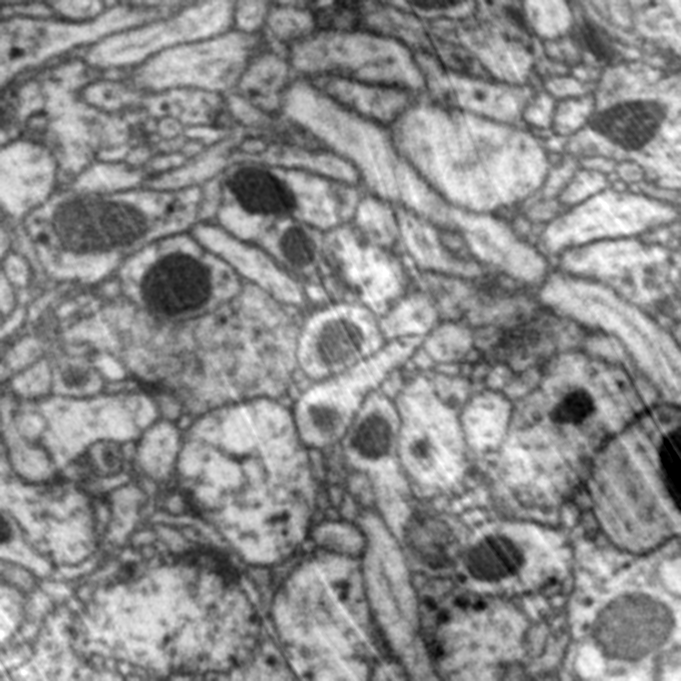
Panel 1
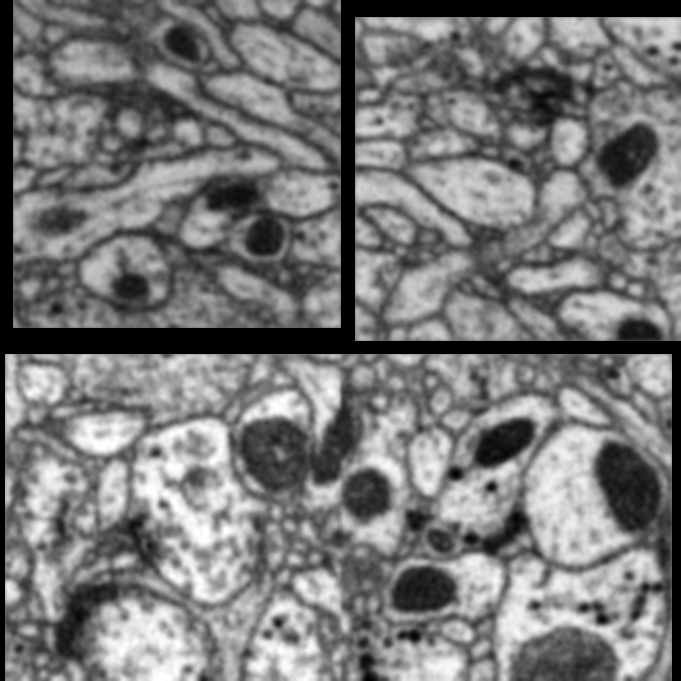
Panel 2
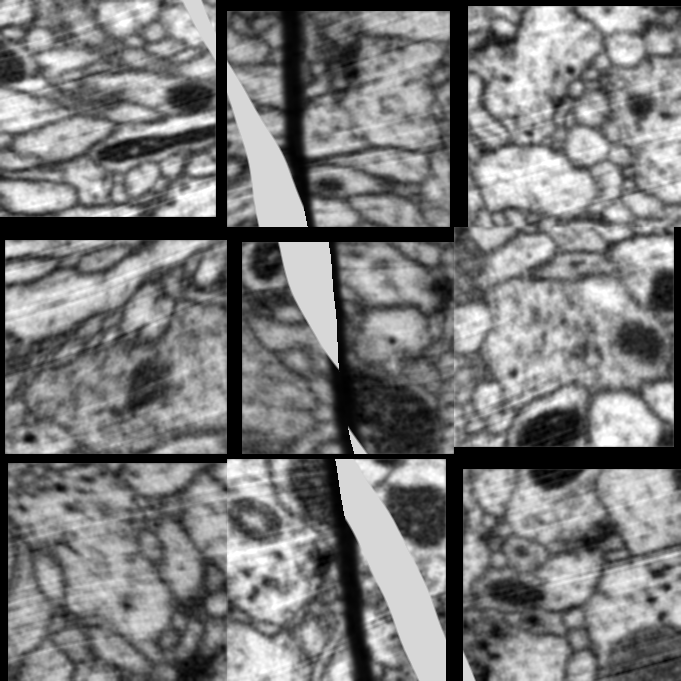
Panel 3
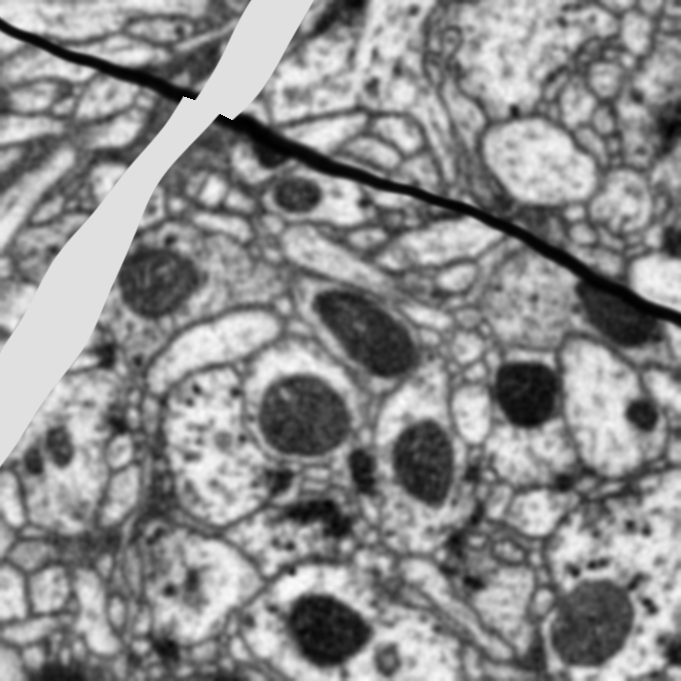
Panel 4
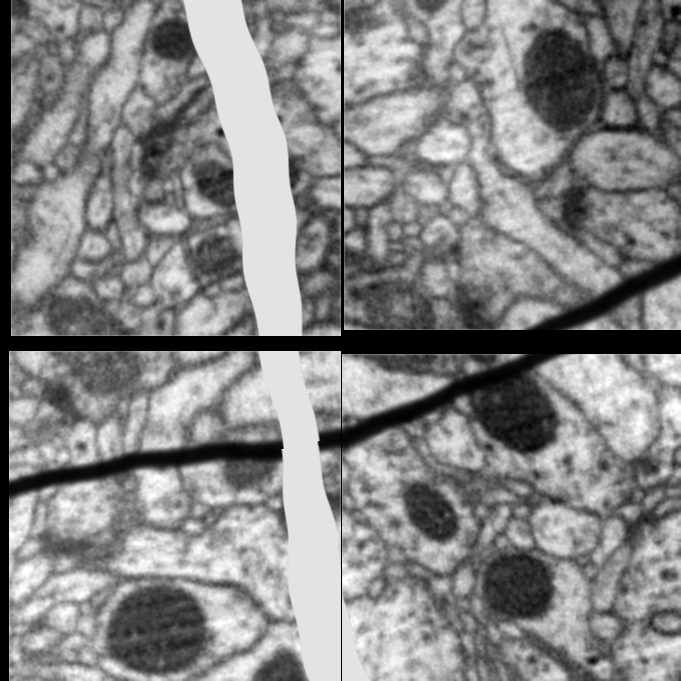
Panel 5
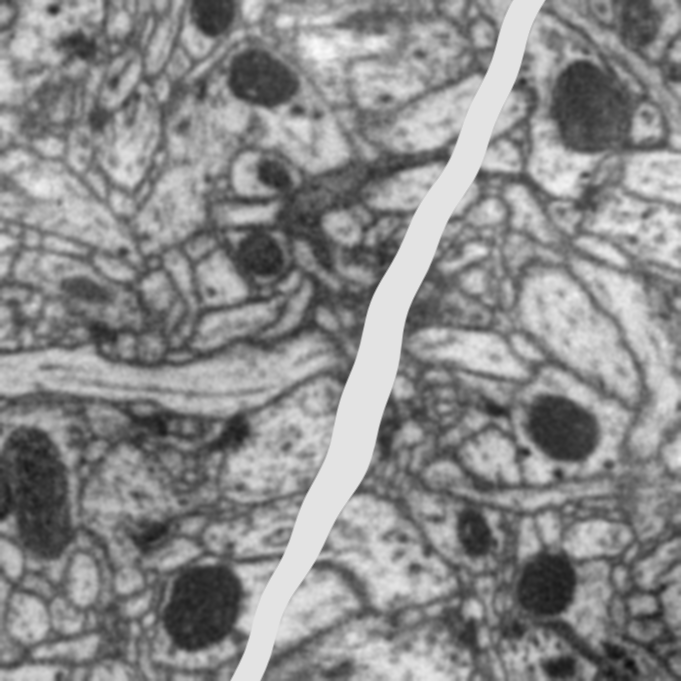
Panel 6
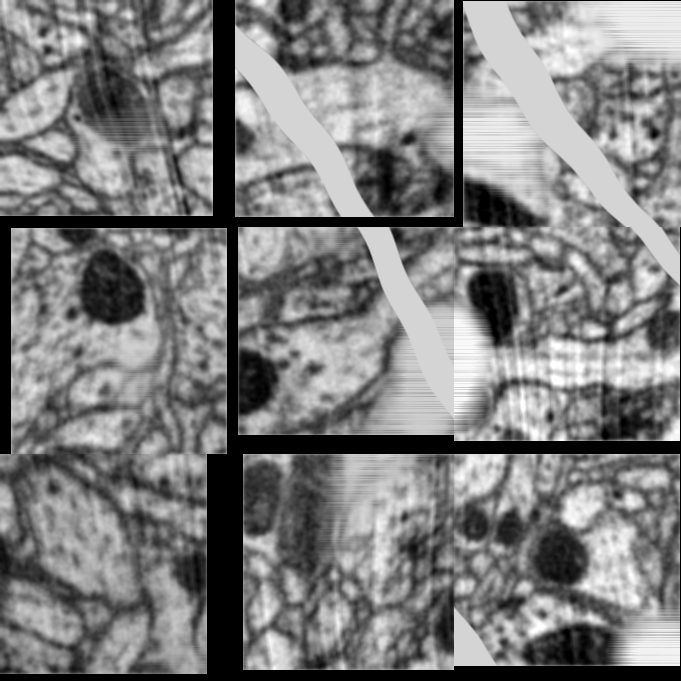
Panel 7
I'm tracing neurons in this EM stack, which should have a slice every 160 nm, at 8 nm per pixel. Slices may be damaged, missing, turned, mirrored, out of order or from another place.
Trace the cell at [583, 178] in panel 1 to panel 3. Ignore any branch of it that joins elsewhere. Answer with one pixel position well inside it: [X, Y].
[608, 173]

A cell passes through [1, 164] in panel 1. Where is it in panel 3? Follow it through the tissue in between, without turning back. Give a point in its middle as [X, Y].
[33, 197]

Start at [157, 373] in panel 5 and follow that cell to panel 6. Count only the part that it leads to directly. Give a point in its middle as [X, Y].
[115, 306]

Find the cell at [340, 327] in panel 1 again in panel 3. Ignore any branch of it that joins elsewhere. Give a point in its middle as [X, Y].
[395, 336]

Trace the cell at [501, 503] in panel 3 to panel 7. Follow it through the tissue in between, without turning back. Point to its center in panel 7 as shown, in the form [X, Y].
[282, 376]

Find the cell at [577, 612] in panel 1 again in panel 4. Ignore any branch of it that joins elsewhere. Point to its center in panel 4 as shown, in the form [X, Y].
[632, 570]

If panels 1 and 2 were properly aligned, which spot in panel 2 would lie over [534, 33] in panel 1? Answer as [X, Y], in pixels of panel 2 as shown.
[510, 71]

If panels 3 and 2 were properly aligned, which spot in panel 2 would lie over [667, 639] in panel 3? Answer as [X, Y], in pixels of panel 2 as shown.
[579, 646]

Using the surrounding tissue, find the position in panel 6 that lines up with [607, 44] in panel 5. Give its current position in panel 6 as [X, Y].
[634, 75]

